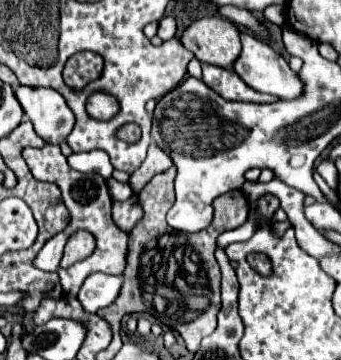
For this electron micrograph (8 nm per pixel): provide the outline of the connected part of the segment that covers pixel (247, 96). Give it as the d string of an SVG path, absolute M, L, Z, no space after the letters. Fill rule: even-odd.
M202 64L202 80L222 98L240 100L240 102L276 102L280 98L272 94L262 94L244 84L244 80L226 68L218 68L212 64Z

